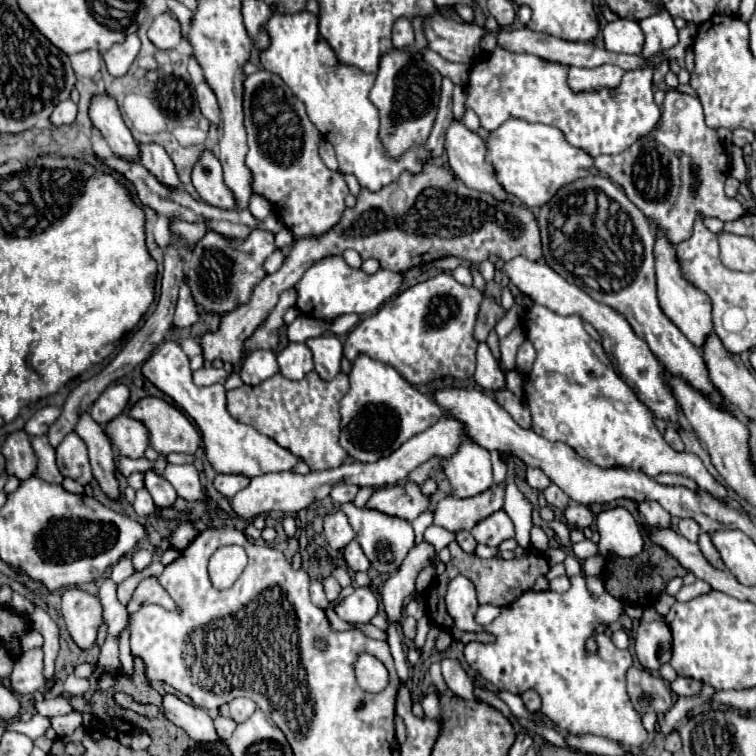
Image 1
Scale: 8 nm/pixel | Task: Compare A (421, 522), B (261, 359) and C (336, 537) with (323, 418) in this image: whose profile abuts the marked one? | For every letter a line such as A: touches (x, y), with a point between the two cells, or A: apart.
A: apart
B: touches (261, 381)
C: apart

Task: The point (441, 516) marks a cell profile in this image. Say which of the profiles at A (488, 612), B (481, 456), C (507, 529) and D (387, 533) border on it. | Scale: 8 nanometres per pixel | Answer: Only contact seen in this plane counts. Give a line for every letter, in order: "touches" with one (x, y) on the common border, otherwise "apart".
A: apart
B: touches (473, 496)
C: touches (485, 517)
D: apart

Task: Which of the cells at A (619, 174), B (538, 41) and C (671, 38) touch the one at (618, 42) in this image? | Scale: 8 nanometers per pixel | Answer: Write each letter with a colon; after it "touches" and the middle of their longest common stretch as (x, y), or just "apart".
A: apart
B: touches (620, 52)
C: touches (643, 36)

